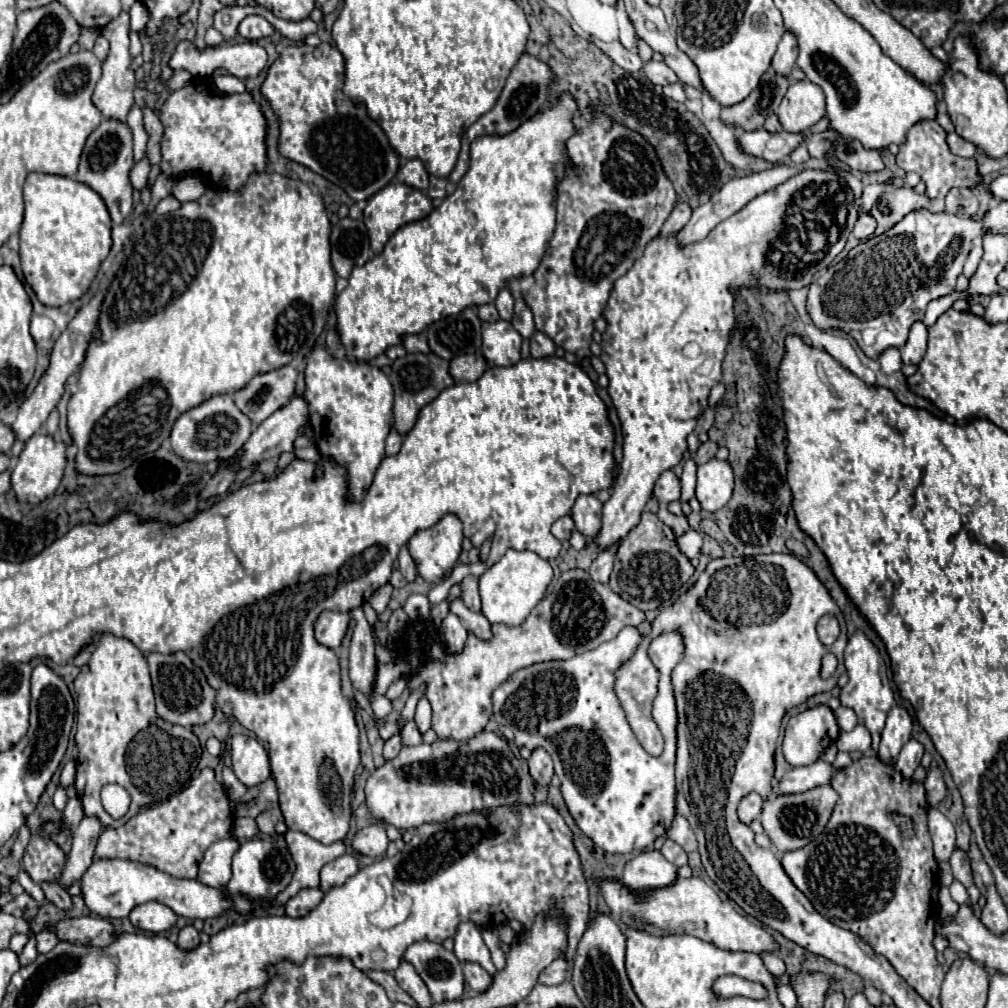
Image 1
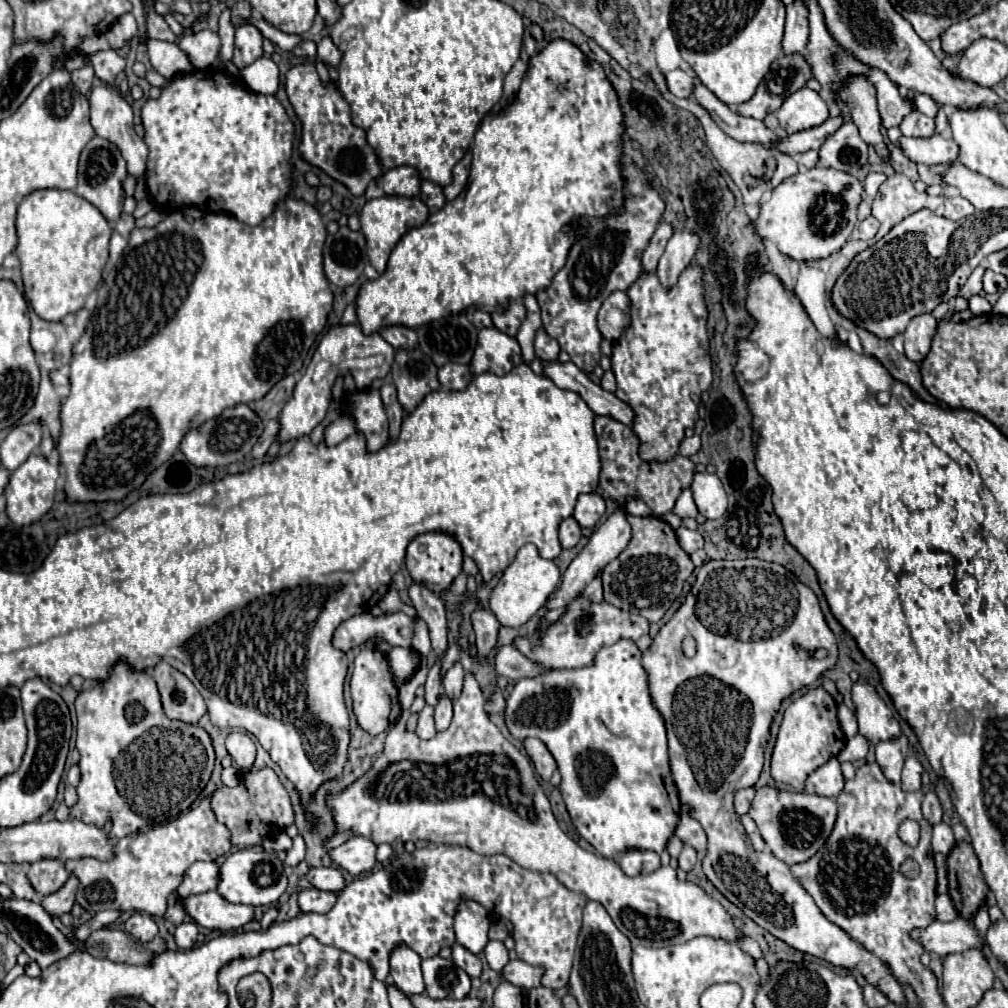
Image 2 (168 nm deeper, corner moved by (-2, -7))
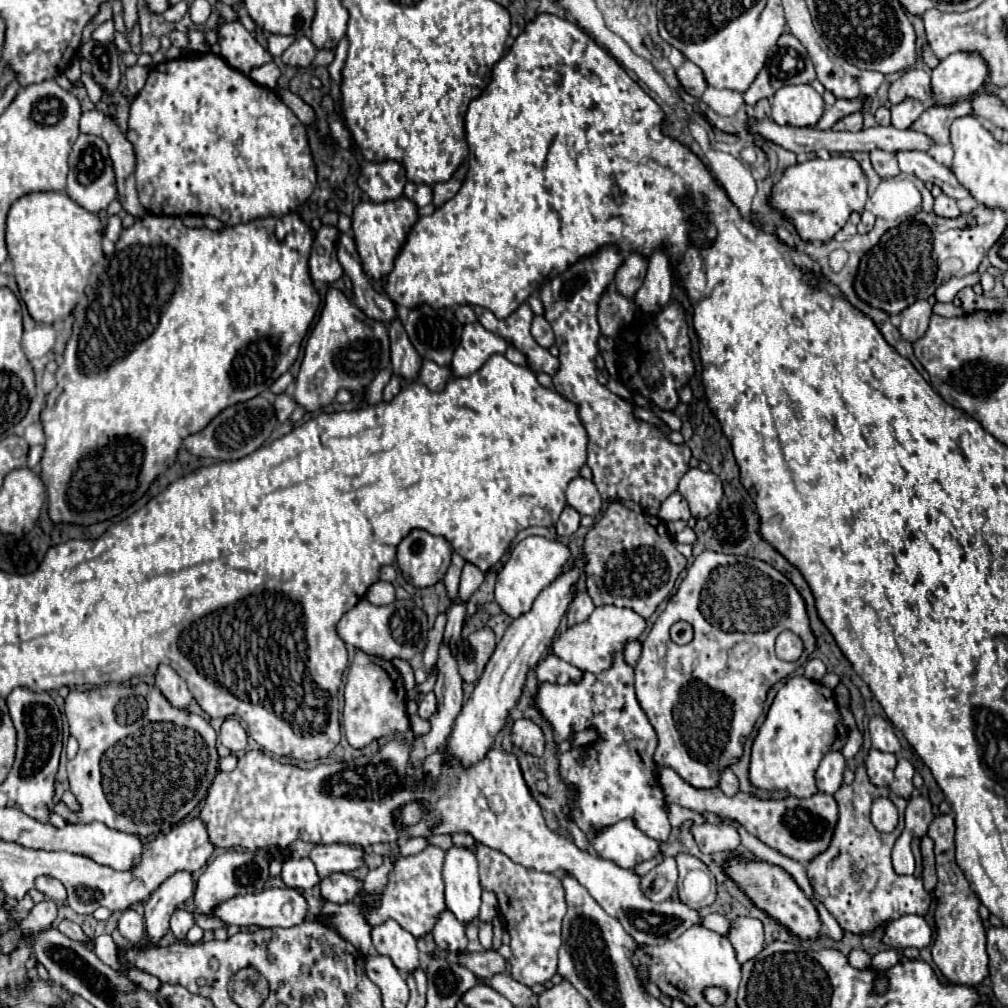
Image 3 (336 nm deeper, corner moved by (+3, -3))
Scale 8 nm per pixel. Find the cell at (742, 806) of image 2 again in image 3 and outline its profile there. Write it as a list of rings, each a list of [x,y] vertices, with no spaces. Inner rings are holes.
[[[725,767],[725,769],[721,771],[721,777],[719,777],[719,789],[721,789],[727,797],[733,797],[733,795],[739,791],[739,781],[737,781],[735,773],[733,773],[729,767]]]

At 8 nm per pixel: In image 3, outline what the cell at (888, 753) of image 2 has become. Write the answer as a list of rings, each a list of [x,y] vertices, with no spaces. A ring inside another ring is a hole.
[[[871,749],[869,757],[865,761],[869,781],[873,785],[877,785],[877,787],[887,787],[893,781],[895,765],[897,765],[897,757],[895,755],[889,755],[889,753]]]

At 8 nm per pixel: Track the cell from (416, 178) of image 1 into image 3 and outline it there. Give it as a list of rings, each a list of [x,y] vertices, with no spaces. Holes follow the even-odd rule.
[[[397,161],[363,163],[357,183],[373,203],[383,203],[399,199],[403,195],[407,177],[405,169]]]

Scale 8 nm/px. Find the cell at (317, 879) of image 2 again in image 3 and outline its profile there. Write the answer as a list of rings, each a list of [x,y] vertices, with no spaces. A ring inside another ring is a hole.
[[[309,857],[303,859],[287,859],[281,869],[281,879],[287,887],[293,889],[311,889],[319,883],[319,875]]]

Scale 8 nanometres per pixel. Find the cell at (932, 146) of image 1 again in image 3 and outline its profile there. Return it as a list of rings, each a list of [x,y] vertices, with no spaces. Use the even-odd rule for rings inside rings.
[[[905,97],[899,105],[891,107],[891,125],[897,129],[907,129],[923,111],[925,107],[921,101]]]

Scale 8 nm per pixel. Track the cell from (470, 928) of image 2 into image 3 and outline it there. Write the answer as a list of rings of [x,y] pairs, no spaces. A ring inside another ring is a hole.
[[[453,845],[445,853],[443,863],[445,903],[453,915],[467,923],[479,915],[481,907],[481,883],[475,853],[469,847]]]

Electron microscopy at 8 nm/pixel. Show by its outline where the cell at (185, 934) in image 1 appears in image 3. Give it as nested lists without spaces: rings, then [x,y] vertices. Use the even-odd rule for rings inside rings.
[[[177,909],[173,915],[171,915],[171,931],[175,933],[177,939],[185,939],[187,931],[191,929],[191,925],[195,925],[195,919],[189,911],[185,909]]]

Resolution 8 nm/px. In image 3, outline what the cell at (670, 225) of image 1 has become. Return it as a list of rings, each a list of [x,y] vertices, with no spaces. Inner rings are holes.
[[[629,253],[623,257],[621,267],[615,273],[615,289],[627,299],[633,299],[637,289],[643,285],[647,271],[647,261],[639,253]]]

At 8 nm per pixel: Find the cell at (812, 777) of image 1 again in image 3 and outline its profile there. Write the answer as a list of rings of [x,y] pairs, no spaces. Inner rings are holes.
[[[831,751],[825,755],[817,769],[817,787],[821,793],[833,795],[843,785],[843,773],[845,773],[845,757],[841,751]]]

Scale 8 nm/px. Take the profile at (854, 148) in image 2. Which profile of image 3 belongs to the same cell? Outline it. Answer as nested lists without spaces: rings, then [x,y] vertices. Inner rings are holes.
[[[851,113],[843,119],[839,119],[833,125],[835,131],[861,131],[863,129],[863,113]]]

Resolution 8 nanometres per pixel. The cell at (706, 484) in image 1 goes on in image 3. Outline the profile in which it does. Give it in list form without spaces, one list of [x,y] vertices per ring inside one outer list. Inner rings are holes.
[[[689,469],[681,477],[677,491],[689,503],[691,515],[695,519],[705,519],[711,513],[717,512],[723,497],[721,479],[717,479],[715,473],[711,471],[705,473],[701,469]]]

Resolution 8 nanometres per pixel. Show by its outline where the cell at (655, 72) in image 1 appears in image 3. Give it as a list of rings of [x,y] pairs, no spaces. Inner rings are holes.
[[[685,61],[683,67],[677,69],[677,77],[679,77],[683,89],[693,97],[701,97],[703,91],[707,89],[707,81],[703,77],[703,71],[691,61]]]

